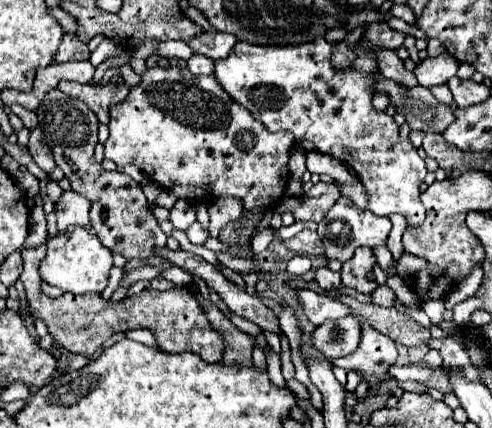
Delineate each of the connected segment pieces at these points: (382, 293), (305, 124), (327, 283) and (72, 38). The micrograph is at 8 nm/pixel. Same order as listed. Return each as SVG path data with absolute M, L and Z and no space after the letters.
M386 285L378 286L375 293L372 294L372 303L384 307L392 307L396 296L392 289L389 289Z
M323 37L317 41L305 41L305 45L249 45L239 41L237 49L225 57L225 61L215 61L215 79L231 95L233 101L249 109L249 113L263 123L269 131L291 131L295 141L313 141L321 153L333 155L343 163L349 163L369 195L369 209L377 215L401 213L409 225L421 225L425 219L425 207L419 199L419 185L423 183L427 169L425 161L417 155L417 149L409 139L399 139L399 127L387 113L377 113L371 105L371 85L377 73L377 65L369 53L357 53L353 61L355 69L347 73L337 73L331 69L333 45Z
M319 267L319 269L315 269L315 281L323 289L337 289L341 285L341 275L327 267Z
M65 33L63 35L63 43L59 45L59 51L55 55L55 61L61 63L61 61L83 61L83 59L89 59L89 47L79 41L79 37L75 33Z

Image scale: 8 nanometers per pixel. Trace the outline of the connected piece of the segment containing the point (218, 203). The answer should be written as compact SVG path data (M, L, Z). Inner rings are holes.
M221 197L221 199L215 199L209 203L209 217L211 217L211 223L209 223L209 233L215 237L219 235L219 227L233 219L237 219L241 215L241 201L233 199L233 197Z

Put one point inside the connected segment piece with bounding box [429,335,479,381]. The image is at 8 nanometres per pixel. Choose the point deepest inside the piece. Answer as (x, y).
(453, 351)

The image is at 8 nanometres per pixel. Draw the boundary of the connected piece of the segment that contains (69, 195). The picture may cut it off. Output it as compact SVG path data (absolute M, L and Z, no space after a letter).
M63 191L55 203L57 227L65 231L69 225L89 227L89 201L73 191Z

